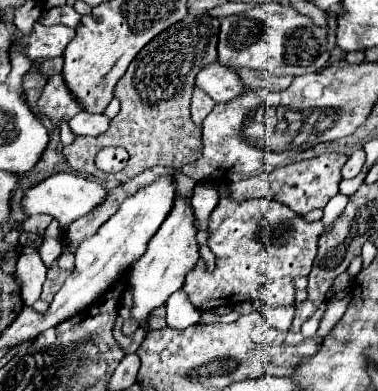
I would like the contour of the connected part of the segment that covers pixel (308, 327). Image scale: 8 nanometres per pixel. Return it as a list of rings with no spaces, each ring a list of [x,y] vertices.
[[[323,303],[319,307],[319,310],[317,310],[317,312],[315,312],[315,314],[313,314],[311,318],[309,318],[307,321],[303,323],[300,332],[303,335],[315,335],[319,328],[321,319],[324,316],[325,310],[326,310],[326,303]]]

